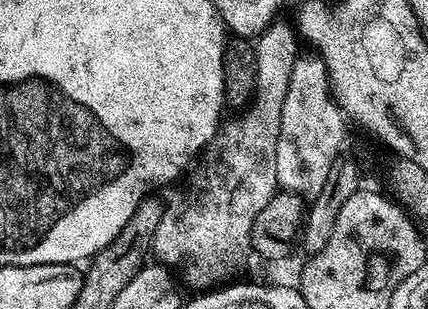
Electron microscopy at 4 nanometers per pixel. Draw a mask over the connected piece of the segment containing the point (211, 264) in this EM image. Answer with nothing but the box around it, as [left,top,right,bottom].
[152,21,300,292]

